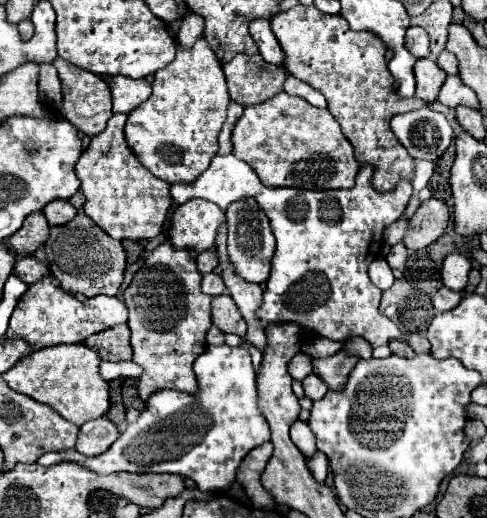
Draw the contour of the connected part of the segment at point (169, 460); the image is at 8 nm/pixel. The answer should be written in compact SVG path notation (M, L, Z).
M227 344L209 346L195 360L195 376L197 376L197 392L177 392L177 390L157 390L149 396L145 410L139 418L125 428L125 432L117 438L117 442L105 452L105 456L87 458L75 450L63 452L47 452L37 462L41 466L53 466L61 462L75 462L91 472L133 472L133 474L179 474L192 479L202 492L227 490L235 482L235 472L241 460L249 450L261 446L269 440L269 424L259 412L257 406L257 386L255 386L255 370L251 364L251 356L247 348L237 346L231 348Z

